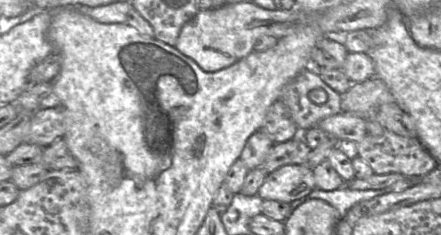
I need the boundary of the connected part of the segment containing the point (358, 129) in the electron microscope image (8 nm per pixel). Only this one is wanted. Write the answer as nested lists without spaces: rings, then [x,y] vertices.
[[[339,113],[321,120],[317,127],[329,137],[359,142],[367,135],[365,120],[354,114]]]

